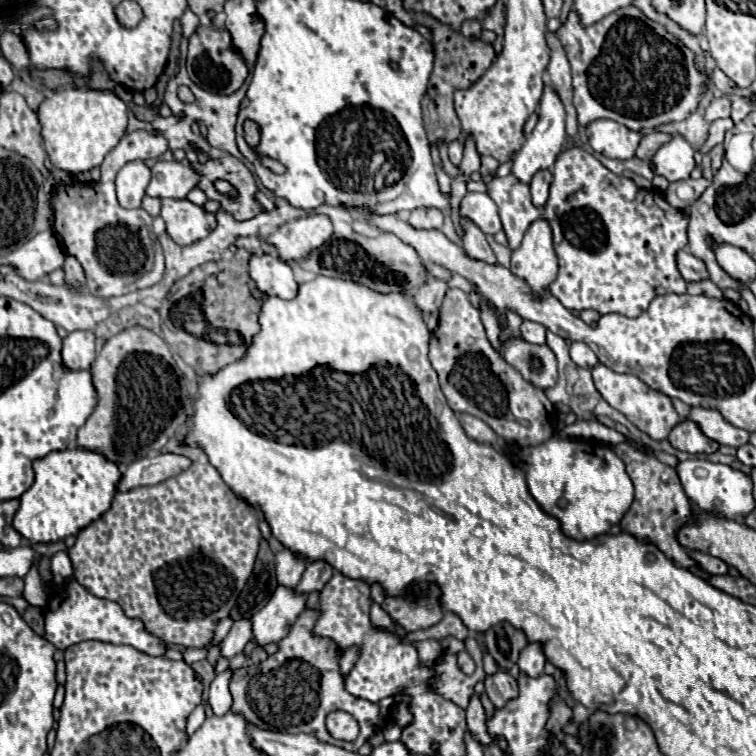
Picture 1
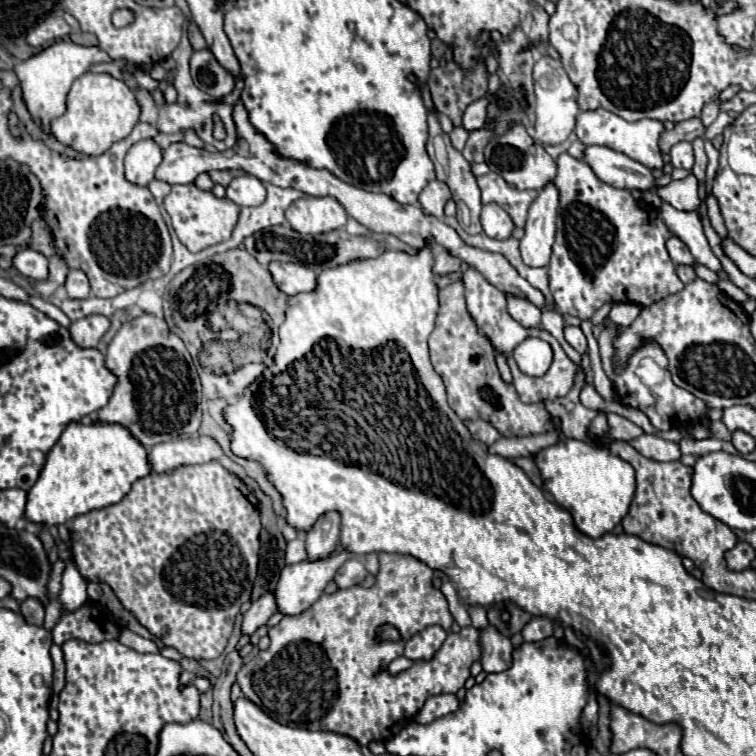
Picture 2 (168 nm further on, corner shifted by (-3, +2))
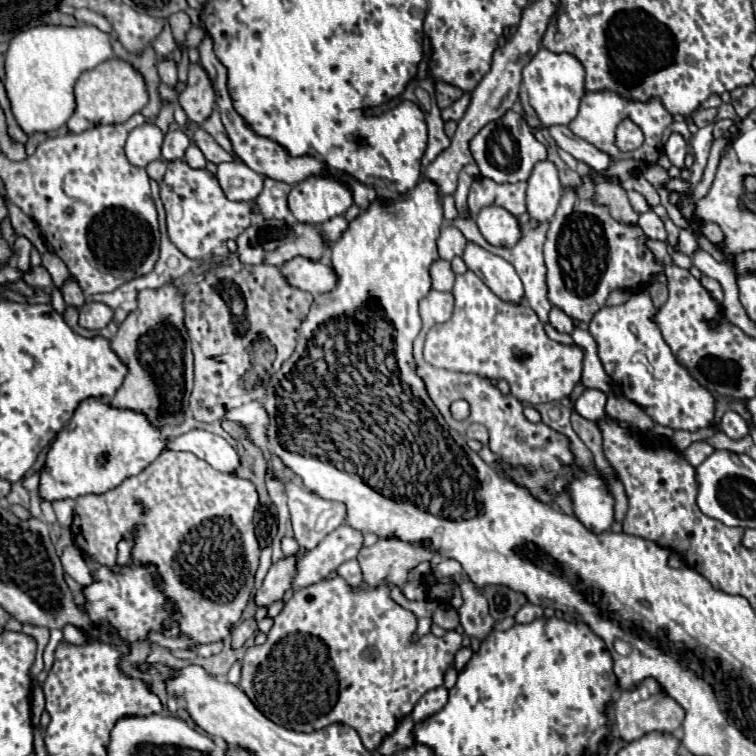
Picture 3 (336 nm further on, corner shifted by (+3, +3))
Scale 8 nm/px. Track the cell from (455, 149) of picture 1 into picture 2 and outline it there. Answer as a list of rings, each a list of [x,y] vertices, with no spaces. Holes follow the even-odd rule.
[[[455,127],[455,129],[449,133],[449,137],[451,137],[453,147],[461,151],[461,149],[463,149],[463,145],[465,145],[465,141],[467,141],[467,137],[469,137],[469,133],[467,133],[463,127]]]

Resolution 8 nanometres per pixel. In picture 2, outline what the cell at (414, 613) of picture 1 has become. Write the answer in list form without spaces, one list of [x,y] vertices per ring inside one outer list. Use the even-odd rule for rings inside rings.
[[[379,553],[379,565],[377,583],[371,589],[355,585],[351,589],[337,589],[331,595],[323,593],[319,601],[315,601],[311,609],[299,613],[299,617],[283,617],[275,627],[271,627],[269,649],[259,651],[241,667],[237,675],[243,695],[259,705],[269,717],[289,727],[335,731],[353,737],[361,745],[369,745],[371,741],[387,741],[389,737],[395,737],[395,733],[413,721],[427,697],[439,693],[457,693],[471,675],[469,669],[473,661],[481,657],[479,631],[475,627],[465,627],[459,633],[449,633],[437,655],[433,655],[429,661],[415,661],[409,669],[391,675],[387,667],[393,659],[403,655],[403,645],[407,639],[429,625],[449,627],[453,617],[443,593],[431,585],[433,569],[423,565],[423,561],[411,555]],[[381,625],[393,625],[399,631],[401,641],[379,639],[377,629]]]

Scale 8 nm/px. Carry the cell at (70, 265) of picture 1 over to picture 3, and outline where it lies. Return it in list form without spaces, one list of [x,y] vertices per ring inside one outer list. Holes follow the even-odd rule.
[[[73,278],[65,280],[63,286],[61,286],[61,292],[63,292],[63,298],[65,298],[65,302],[67,302],[69,306],[81,308],[81,306],[85,304],[85,296],[83,296],[83,290],[81,290],[81,286],[77,284],[77,280],[73,280]]]

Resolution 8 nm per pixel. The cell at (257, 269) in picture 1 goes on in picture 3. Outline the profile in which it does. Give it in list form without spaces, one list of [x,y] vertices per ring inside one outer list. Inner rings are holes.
[[[297,256],[297,260],[289,260],[289,264],[283,264],[281,274],[291,286],[311,294],[329,292],[329,288],[333,288],[333,284],[337,282],[337,276],[333,276],[333,268],[321,262],[305,260],[301,256]]]

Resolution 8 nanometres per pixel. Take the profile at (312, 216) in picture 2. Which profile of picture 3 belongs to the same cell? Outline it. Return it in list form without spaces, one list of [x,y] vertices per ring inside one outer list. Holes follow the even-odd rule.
[[[313,176],[293,186],[289,192],[289,210],[297,222],[325,224],[341,216],[353,204],[349,188],[337,180]]]

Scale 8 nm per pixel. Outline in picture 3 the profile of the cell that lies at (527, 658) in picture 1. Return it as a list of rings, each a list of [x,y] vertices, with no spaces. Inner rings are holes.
[[[525,604],[525,608],[521,608],[515,616],[515,622],[517,624],[529,624],[533,622],[535,618],[541,618],[543,616],[543,608],[541,606],[535,606],[535,604]]]

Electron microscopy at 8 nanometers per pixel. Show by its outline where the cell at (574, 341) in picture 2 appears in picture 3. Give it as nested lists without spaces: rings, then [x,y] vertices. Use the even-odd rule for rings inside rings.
[[[553,308],[551,314],[549,314],[549,322],[551,326],[557,330],[557,332],[563,332],[563,334],[573,334],[575,326],[573,326],[573,320],[559,308]]]

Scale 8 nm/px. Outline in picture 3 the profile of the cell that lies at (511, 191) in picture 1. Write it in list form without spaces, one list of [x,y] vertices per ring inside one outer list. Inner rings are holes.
[[[475,178],[469,188],[469,212],[477,216],[483,206],[501,206],[509,210],[513,216],[521,216],[525,212],[525,190],[527,182],[517,184],[495,184],[489,178]]]

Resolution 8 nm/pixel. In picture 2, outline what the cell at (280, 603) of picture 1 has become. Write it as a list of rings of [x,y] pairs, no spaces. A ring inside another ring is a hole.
[[[337,547],[335,553],[331,553],[331,557],[323,557],[319,561],[301,561],[295,565],[285,565],[275,589],[275,597],[277,597],[277,611],[281,611],[283,615],[299,615],[305,609],[309,609],[323,593],[323,589],[327,587],[327,583],[335,577],[337,569],[347,561],[355,557],[353,553],[347,553],[347,549]]]

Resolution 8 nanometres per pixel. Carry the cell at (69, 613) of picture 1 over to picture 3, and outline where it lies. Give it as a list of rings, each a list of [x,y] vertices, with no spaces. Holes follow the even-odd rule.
[[[67,624],[67,626],[63,628],[63,634],[65,634],[65,640],[67,640],[69,644],[83,646],[83,644],[89,642],[89,636],[87,636],[81,628],[77,628],[77,626],[73,626],[73,624]]]

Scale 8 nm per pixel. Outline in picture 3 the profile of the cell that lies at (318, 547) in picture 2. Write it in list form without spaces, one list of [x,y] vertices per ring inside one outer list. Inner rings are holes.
[[[274,453],[271,454],[271,462],[277,476],[285,485],[287,496],[289,496],[289,512],[291,512],[295,540],[299,542],[301,548],[313,550],[329,532],[333,532],[339,524],[345,522],[345,504],[331,502],[331,500],[321,500],[319,496],[313,496],[313,492],[309,492],[297,478],[291,478],[292,474],[285,472],[282,461]]]

